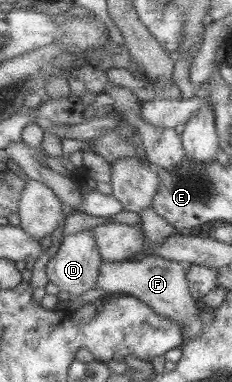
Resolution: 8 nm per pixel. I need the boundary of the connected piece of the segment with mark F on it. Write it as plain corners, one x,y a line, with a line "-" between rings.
146,256
138,259
134,257
126,261
118,262
101,262
98,267
97,279
95,279
95,288
101,288
106,293
106,297
110,293
121,292
121,294
131,295
148,307
151,307
157,315
171,319
173,323
177,323
181,327
181,343
183,345
187,339
199,337
203,322
197,320
197,312
199,311
196,301
189,294
187,288
186,265
171,260
164,260
157,256

